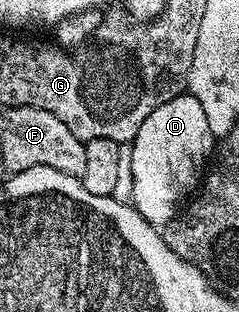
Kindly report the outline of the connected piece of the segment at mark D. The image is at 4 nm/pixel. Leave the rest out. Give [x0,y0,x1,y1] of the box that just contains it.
[128,92,215,228]

